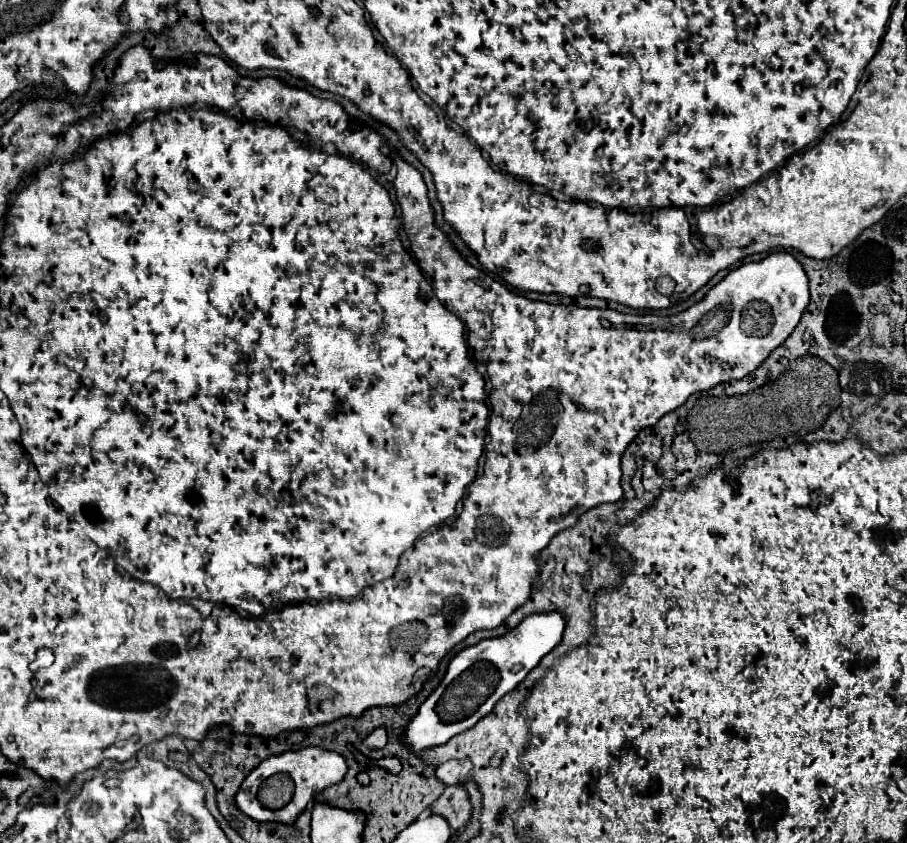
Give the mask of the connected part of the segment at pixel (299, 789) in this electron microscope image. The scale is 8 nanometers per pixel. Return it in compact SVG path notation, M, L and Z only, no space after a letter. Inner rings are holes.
M304 747L304 749L298 749L298 751L284 751L280 755L272 755L272 757L264 759L258 767L254 767L250 771L250 775L244 779L240 791L236 793L236 805L242 813L246 813L248 817L252 817L256 821L294 823L294 819L306 809L306 805L314 799L316 793L320 793L322 789L338 783L344 775L346 775L346 761L338 753L332 753L332 751L326 751L326 749L316 749L316 747ZM274 773L290 773L294 783L296 783L296 791L294 791L292 801L288 805L284 805L282 809L266 809L256 797L260 783L268 775L274 775Z

